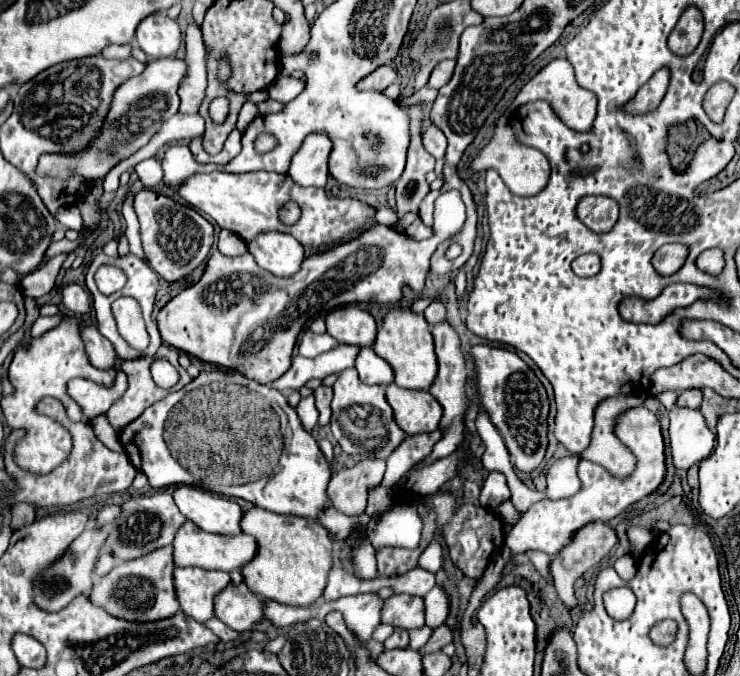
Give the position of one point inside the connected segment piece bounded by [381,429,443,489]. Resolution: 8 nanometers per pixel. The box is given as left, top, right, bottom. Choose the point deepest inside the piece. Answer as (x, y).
(414, 449)

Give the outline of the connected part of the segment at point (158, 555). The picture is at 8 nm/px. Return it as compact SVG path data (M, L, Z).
M161 547L145 557L121 563L111 573L93 583L87 593L93 605L113 613L113 617L123 617L125 621L161 621L173 617L179 611L179 603L173 589L173 547Z

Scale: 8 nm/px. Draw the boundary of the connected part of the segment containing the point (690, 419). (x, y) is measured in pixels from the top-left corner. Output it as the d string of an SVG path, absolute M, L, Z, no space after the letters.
M675 405L669 411L669 419L671 453L677 469L689 469L713 451L715 435L709 431L699 409L681 409Z

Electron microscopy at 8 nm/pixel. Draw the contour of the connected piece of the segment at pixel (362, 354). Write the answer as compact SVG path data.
M361 347L357 353L355 369L363 383L369 385L389 385L393 381L393 369L385 363L371 347Z

